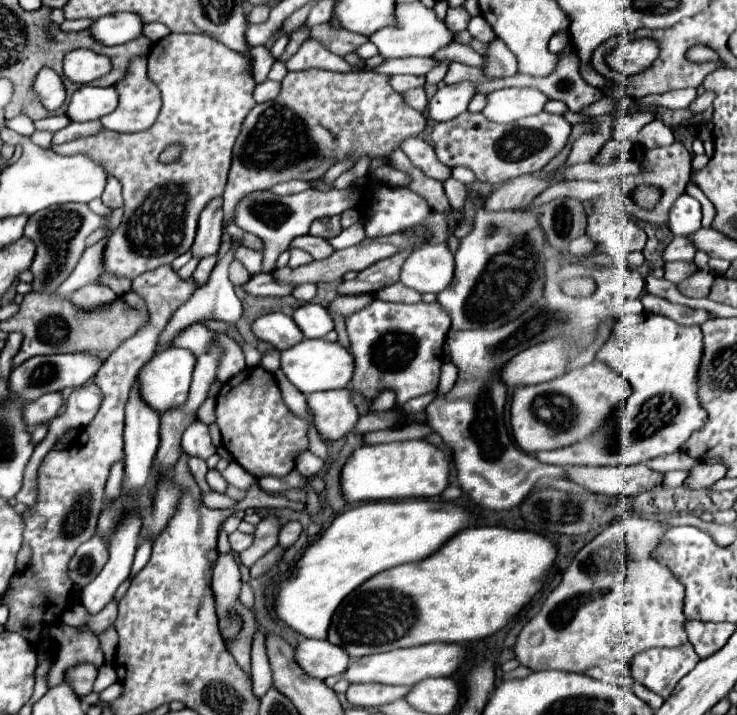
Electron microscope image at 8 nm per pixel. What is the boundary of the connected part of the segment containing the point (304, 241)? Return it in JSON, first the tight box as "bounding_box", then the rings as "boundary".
{"bounding_box":[291,234,333,260],"boundary":[[[303,234],[303,236],[293,238],[291,248],[305,250],[305,252],[309,252],[315,260],[323,260],[323,258],[327,258],[327,256],[333,252],[333,248],[331,248],[331,244],[329,244],[327,240],[317,238],[317,236],[311,236],[311,234]]]}

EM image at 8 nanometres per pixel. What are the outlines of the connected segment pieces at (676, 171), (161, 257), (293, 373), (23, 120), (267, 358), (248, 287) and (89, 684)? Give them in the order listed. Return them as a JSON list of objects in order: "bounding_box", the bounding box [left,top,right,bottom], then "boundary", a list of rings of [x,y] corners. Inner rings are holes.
[{"bounding_box":[621,142,691,226],"boundary":[[[675,142],[667,148],[653,148],[653,150],[643,150],[643,148],[637,148],[635,150],[635,156],[637,160],[641,162],[643,166],[643,172],[637,174],[637,176],[631,176],[627,180],[621,180],[621,190],[623,190],[623,204],[627,208],[627,212],[637,218],[637,220],[645,220],[645,222],[651,222],[651,224],[661,224],[661,226],[667,226],[667,214],[669,214],[669,208],[673,206],[673,202],[685,194],[685,186],[687,186],[687,176],[691,172],[691,154],[685,150],[685,146],[681,142]],[[639,184],[653,184],[653,186],[659,186],[661,188],[661,198],[657,202],[655,208],[651,210],[645,210],[645,208],[639,208],[639,204],[629,196],[629,192],[633,188],[637,188]]]},{"bounding_box":[51,32,255,280],"boundary":[[[171,32],[169,36],[165,36],[165,38],[161,38],[159,42],[155,42],[153,48],[151,48],[151,52],[149,52],[147,76],[149,76],[149,80],[153,80],[153,84],[157,84],[157,88],[161,90],[161,98],[163,98],[163,106],[161,106],[159,118],[157,118],[157,122],[155,122],[149,130],[145,130],[145,132],[135,132],[135,134],[121,134],[121,132],[113,132],[113,130],[107,130],[107,128],[101,128],[95,136],[75,138],[75,140],[69,140],[69,142],[65,142],[65,144],[51,144],[51,150],[55,150],[57,154],[77,154],[77,152],[85,152],[87,156],[93,156],[93,158],[99,160],[99,162],[107,168],[107,172],[109,172],[111,176],[115,176],[115,178],[121,182],[121,186],[123,186],[123,200],[125,200],[125,204],[123,204],[123,220],[121,220],[121,224],[111,232],[111,236],[109,236],[107,242],[105,242],[105,248],[103,248],[103,272],[113,274],[113,276],[117,276],[117,278],[129,278],[129,280],[133,280],[133,278],[137,278],[137,276],[143,274],[143,272],[149,272],[149,270],[155,270],[155,268],[159,268],[159,266],[171,264],[177,256],[181,256],[183,252],[187,252],[187,250],[191,248],[193,238],[195,238],[195,230],[197,230],[199,214],[201,214],[201,210],[205,208],[205,204],[207,204],[209,200],[213,200],[213,196],[219,196],[219,194],[223,192],[225,182],[227,182],[227,172],[229,172],[229,168],[231,168],[231,150],[233,150],[233,144],[235,144],[235,140],[237,140],[237,136],[239,136],[239,132],[241,132],[241,124],[243,124],[245,116],[247,116],[249,110],[255,106],[255,100],[253,100],[255,80],[253,80],[253,76],[245,76],[245,64],[247,64],[247,60],[245,60],[241,54],[233,52],[231,48],[227,48],[225,44],[217,42],[217,40],[211,38],[211,36],[205,36],[205,34],[175,34],[175,32]],[[175,142],[183,144],[183,156],[181,156],[177,162],[173,162],[173,164],[161,164],[157,156],[159,156],[169,144],[175,144]]]},{"bounding_box":[281,340,355,396],"boundary":[[[303,340],[301,344],[281,352],[281,368],[285,376],[291,380],[293,386],[297,386],[305,396],[319,392],[319,390],[335,390],[335,388],[347,388],[353,370],[355,370],[355,360],[349,354],[347,348],[343,348],[337,342],[327,342],[327,340]]]},{"bounding_box":[5,115,35,136],"boundary":[[[25,115],[5,121],[8,128],[23,136],[31,136],[35,132],[34,123]]]},{"bounding_box":[260,350,280,373],"boundary":[[[271,350],[271,352],[267,352],[267,354],[262,357],[260,365],[265,368],[265,370],[275,373],[275,371],[280,367],[279,350]]]},{"bounding_box":[241,272,293,296],"boundary":[[[265,272],[251,276],[249,282],[245,282],[241,288],[251,296],[287,296],[287,294],[293,292],[289,286],[277,284],[271,278],[271,274],[265,274]]]},{"bounding_box":[67,664,97,698],"boundary":[[[79,664],[67,670],[67,680],[73,684],[75,692],[83,698],[93,690],[93,682],[97,678],[97,672],[93,670],[91,664]]]}]

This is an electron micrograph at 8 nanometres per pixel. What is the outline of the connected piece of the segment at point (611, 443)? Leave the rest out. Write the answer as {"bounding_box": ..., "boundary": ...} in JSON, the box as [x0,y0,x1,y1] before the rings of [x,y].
{"bounding_box":[537,314,707,468],"boundary":[[[645,314],[635,326],[617,324],[609,340],[597,350],[595,358],[627,376],[633,386],[633,394],[589,440],[553,452],[537,452],[537,460],[563,468],[619,466],[641,464],[663,454],[677,452],[689,436],[707,422],[707,412],[697,396],[701,356],[703,334],[699,326],[679,326],[671,318],[659,314]]]}

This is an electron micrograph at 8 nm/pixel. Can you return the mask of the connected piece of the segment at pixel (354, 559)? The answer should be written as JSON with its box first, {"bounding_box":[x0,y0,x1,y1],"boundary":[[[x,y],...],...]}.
{"bounding_box":[275,498,475,638],"boundary":[[[441,498],[353,506],[331,522],[321,538],[305,550],[295,574],[281,582],[275,602],[277,616],[307,638],[327,638],[335,610],[365,580],[393,566],[425,560],[471,524],[475,524],[475,516],[469,510]]]}

